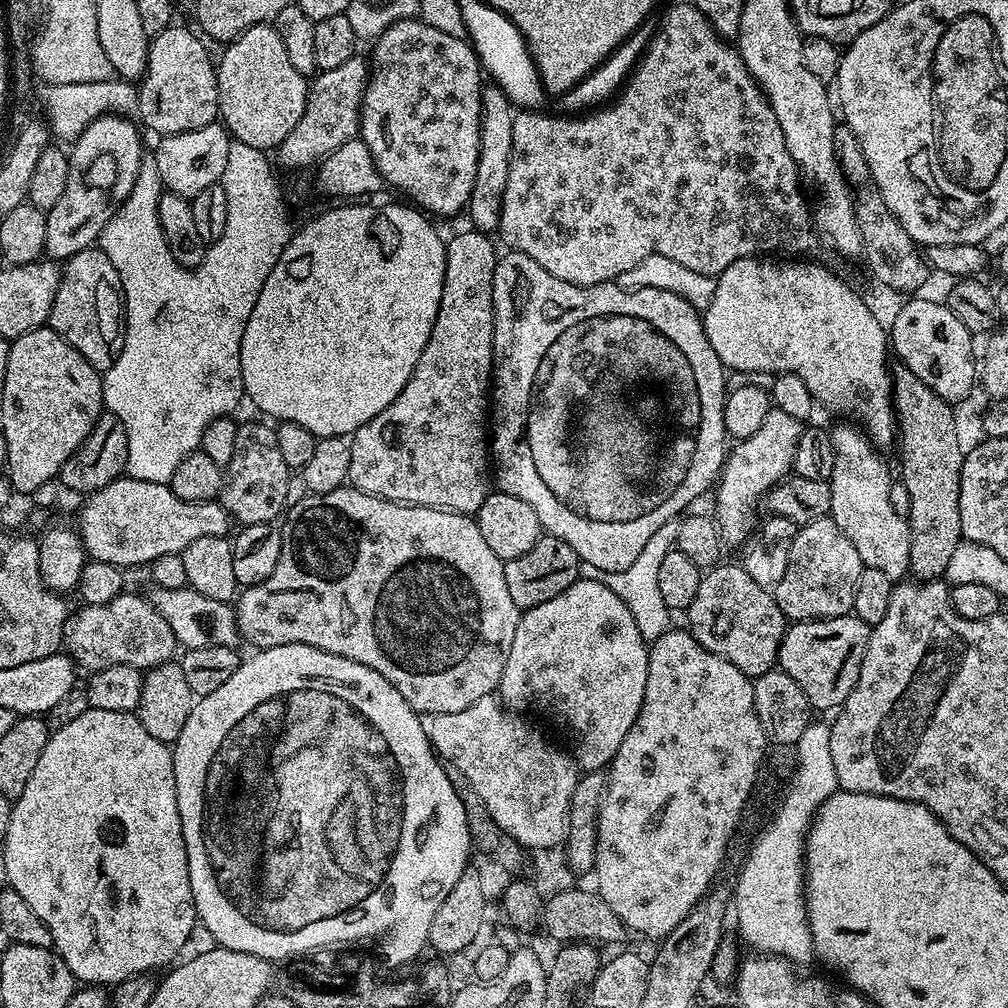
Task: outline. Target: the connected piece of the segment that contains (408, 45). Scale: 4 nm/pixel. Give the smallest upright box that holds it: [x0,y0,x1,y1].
[358,18,482,217]

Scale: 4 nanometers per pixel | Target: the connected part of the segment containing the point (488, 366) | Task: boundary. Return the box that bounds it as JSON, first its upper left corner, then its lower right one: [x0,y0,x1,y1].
[347,230,498,514]

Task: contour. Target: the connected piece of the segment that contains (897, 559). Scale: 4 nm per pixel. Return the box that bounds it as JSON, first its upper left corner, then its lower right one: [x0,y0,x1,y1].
[828,427,910,582]

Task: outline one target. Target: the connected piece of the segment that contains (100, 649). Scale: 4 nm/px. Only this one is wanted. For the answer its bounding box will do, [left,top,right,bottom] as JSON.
[63,594,178,672]

